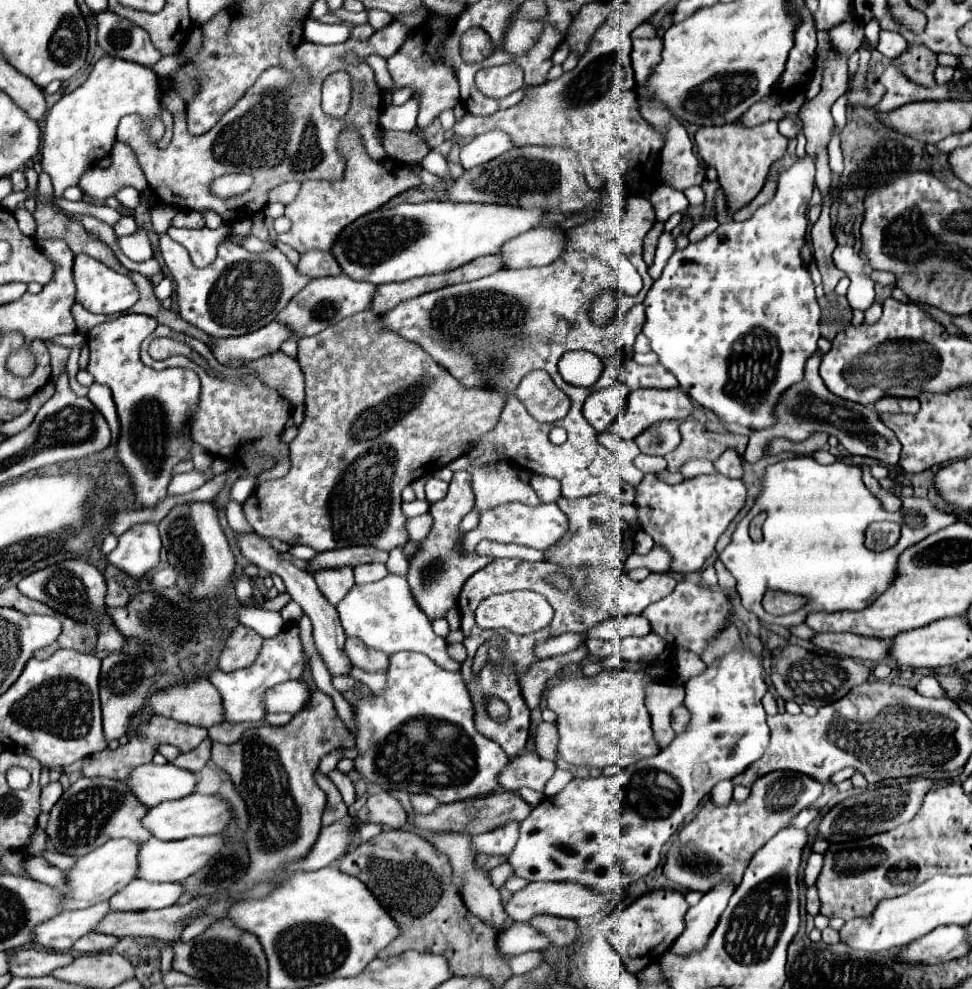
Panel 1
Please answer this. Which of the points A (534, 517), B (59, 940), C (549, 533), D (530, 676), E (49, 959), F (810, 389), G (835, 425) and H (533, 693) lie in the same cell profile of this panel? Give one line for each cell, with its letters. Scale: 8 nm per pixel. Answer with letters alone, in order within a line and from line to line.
A C
B
D H
E
F G

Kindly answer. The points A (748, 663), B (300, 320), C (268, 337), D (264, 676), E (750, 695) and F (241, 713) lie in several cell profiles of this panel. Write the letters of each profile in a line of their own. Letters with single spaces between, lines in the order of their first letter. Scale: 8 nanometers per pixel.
A E
B
C
D F

